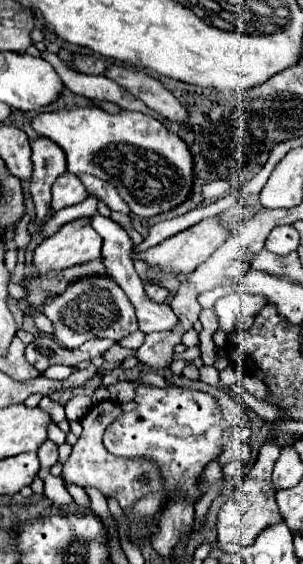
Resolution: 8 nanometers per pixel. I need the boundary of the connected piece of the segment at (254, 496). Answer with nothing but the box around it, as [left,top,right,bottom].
[218,441,282,547]

